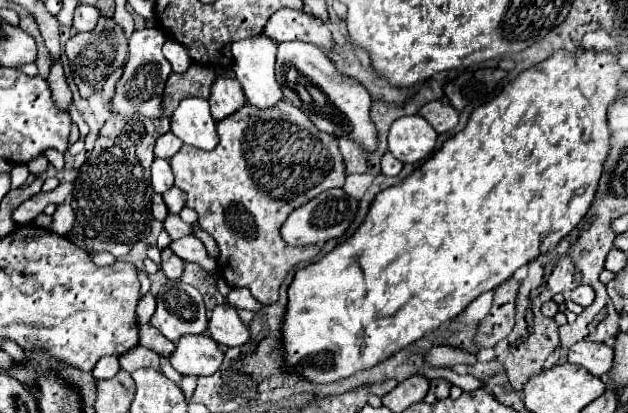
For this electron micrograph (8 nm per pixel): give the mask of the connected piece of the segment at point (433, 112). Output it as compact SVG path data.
M430 101L428 105L424 105L418 115L422 115L434 129L436 133L444 133L450 131L458 125L458 111L448 103L448 101Z

